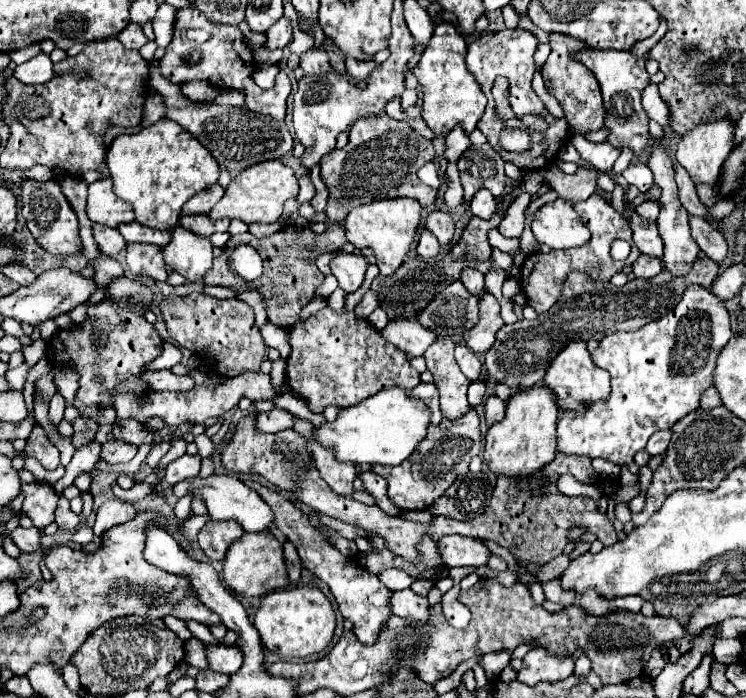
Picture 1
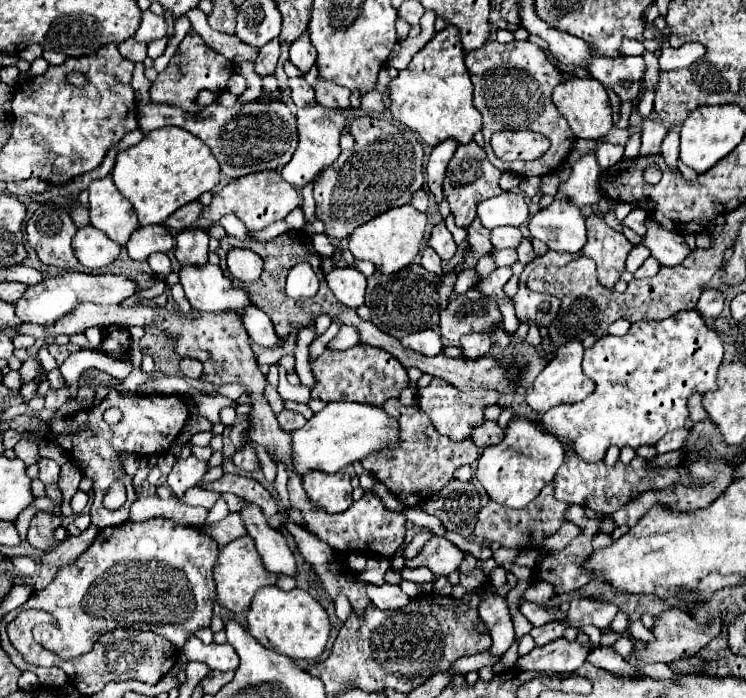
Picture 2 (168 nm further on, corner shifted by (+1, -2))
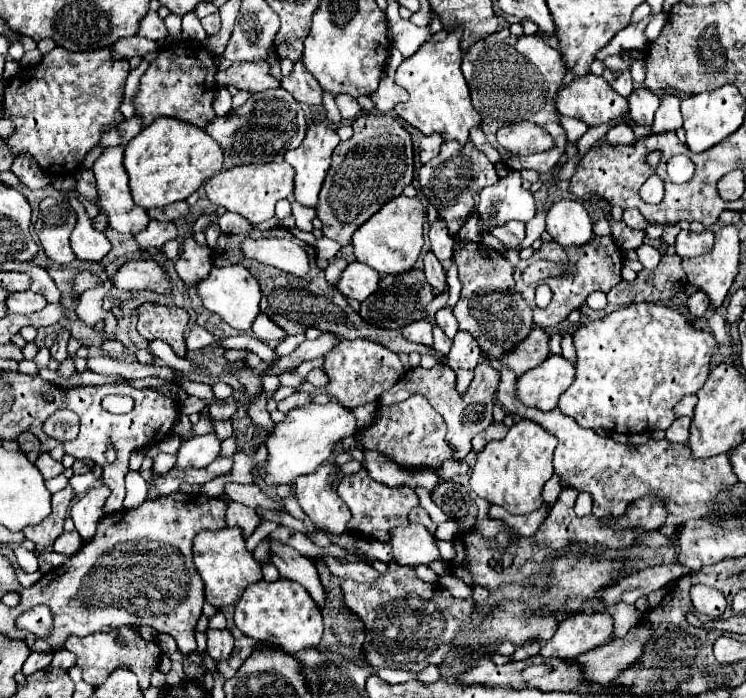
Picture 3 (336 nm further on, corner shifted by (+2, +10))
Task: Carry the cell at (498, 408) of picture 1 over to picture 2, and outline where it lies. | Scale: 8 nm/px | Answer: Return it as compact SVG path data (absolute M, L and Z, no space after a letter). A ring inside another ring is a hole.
M484 420L482 426L474 428L472 438L474 438L474 444L476 444L478 448L486 448L486 446L492 446L492 444L502 442L502 438L504 438L504 430L498 426L498 422Z

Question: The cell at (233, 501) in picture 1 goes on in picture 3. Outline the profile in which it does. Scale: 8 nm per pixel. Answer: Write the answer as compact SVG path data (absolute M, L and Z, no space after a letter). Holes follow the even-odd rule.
M271 540L271 552L273 552L271 562L277 566L279 574L283 578L299 582L309 592L313 602L319 608L323 608L327 596L325 596L325 590L323 590L323 584L319 580L315 564L309 558L301 556L295 548L291 548L287 544L281 544L277 540Z

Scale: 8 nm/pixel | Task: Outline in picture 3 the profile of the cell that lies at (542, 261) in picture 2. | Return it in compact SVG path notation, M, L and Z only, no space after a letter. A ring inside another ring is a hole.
M601 236L601 238L593 238L589 244L585 246L569 246L563 248L557 242L545 242L539 250L535 250L531 260L553 260L553 262L561 262L565 265L564 278L548 279L548 286L553 292L551 304L547 308L537 308L535 304L535 286L527 286L521 278L523 270L527 268L527 260L521 260L515 268L515 282L517 282L517 290L523 294L523 298L533 306L533 320L539 328L549 328L553 324L559 324L563 320L567 320L569 312L579 310L587 296L595 290L601 292L609 292L617 282L621 282L621 266L623 266L623 252L621 248L615 244L613 236Z

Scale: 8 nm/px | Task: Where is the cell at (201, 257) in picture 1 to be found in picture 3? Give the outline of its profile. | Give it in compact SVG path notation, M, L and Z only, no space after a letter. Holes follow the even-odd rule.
M225 266L225 268L211 268L211 274L207 280L199 282L195 286L197 296L203 300L203 306L211 310L213 314L221 316L231 328L247 332L253 324L253 320L259 316L259 300L261 300L261 290L253 274L249 274L247 268L243 266Z

